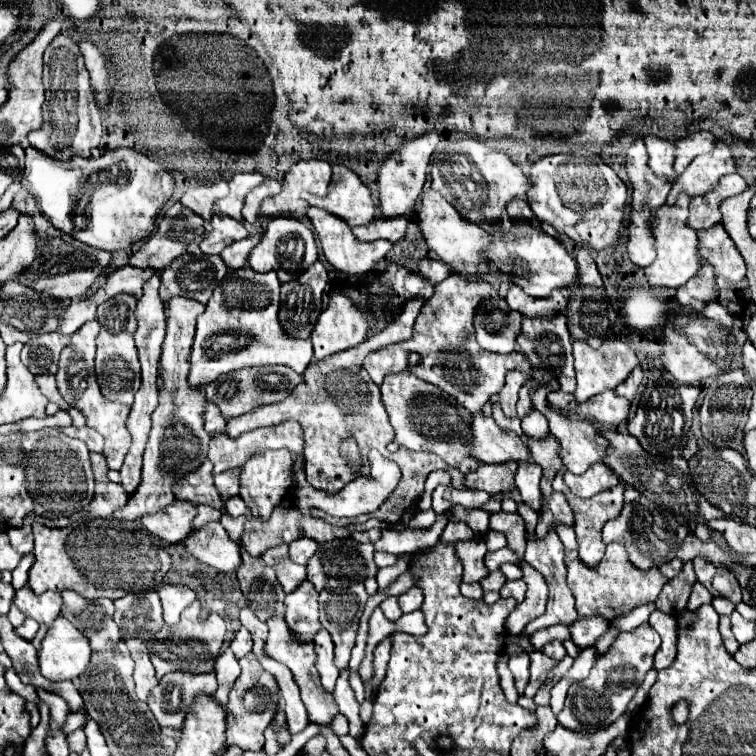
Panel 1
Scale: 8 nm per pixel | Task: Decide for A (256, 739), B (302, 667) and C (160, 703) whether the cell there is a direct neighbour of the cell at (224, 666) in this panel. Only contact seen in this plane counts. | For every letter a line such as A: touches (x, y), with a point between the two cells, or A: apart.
A: touches (234, 681)
B: apart
C: touches (217, 683)

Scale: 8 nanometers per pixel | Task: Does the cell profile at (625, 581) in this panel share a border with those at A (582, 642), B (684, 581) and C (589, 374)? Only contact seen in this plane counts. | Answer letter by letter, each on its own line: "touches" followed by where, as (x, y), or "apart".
A: touches (596, 615)
B: touches (660, 591)
C: apart

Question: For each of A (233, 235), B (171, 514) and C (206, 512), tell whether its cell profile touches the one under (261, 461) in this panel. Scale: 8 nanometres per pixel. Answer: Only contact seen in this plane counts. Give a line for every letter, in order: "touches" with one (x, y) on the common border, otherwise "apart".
A: apart
B: apart
C: apart

